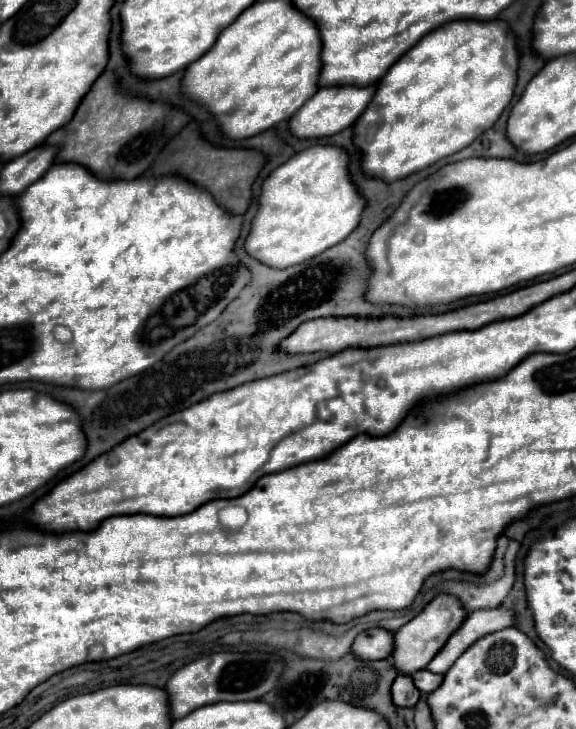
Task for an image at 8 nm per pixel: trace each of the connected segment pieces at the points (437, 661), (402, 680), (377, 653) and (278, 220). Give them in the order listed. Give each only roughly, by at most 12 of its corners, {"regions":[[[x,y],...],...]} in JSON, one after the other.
{"regions":[[[502,606],[470,612],[426,666],[446,674],[478,638],[514,624]],[[396,676],[392,700],[412,708],[420,698],[412,676]],[[370,628],[354,640],[352,652],[362,660],[392,656],[386,628]],[[340,146],[262,184],[246,252],[300,264],[350,236],[364,196]]]}

